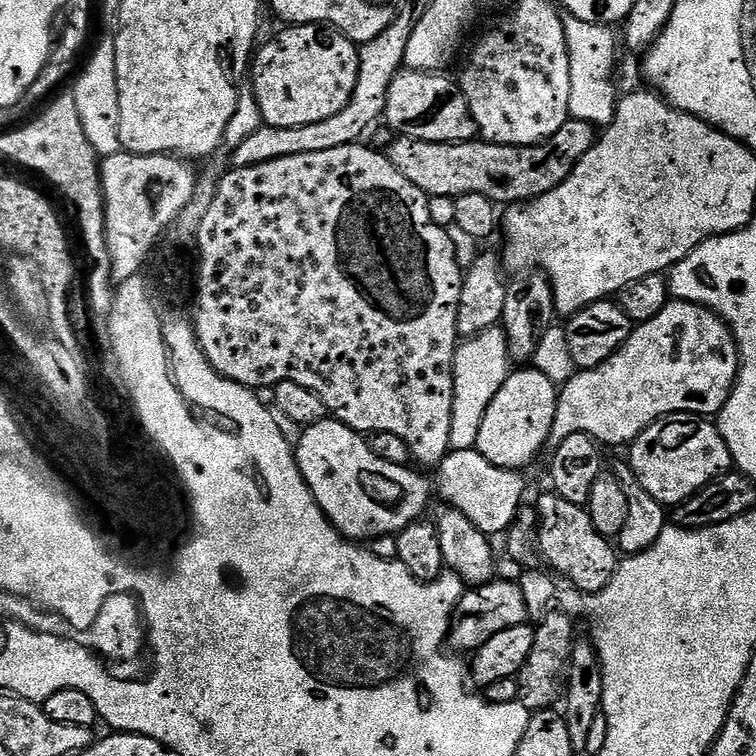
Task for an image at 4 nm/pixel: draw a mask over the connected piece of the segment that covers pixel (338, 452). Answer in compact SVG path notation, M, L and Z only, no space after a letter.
M325 418L316 424L307 425L294 451L298 470L306 486L310 486L318 506L330 523L350 541L371 542L379 536L396 536L427 513L424 511L432 500L432 488L427 478L412 472L411 467L403 468L382 462L382 458L370 450L367 439L340 420Z

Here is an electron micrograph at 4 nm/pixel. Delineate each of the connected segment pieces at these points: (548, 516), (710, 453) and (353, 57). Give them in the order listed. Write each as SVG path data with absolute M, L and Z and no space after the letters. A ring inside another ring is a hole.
M555 494L547 495L534 504L539 512L538 552L542 560L553 568L548 567L557 577L565 576L573 589L586 593L606 590L618 567L618 552L613 541L598 534L587 507L566 502Z
M689 412L670 414L663 416L661 420L655 420L646 430L642 430L642 434L638 434L638 438L632 441L627 452L626 461L637 476L642 490L646 490L659 504L665 506L675 506L689 500L698 490L719 480L721 476L728 475L734 468L732 455L719 427L711 419L698 418Z
M297 24L283 29L273 40L259 45L250 65L250 84L256 95L256 104L260 107L260 116L269 128L289 128L290 126L310 126L310 122L322 122L326 118L334 118L346 102L350 102L350 94L354 94L354 86L358 82L358 66L360 54L357 45L344 37L343 32L318 24Z

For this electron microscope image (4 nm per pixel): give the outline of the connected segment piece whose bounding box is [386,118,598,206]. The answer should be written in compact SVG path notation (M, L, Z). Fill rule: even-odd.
M569 118L562 126L562 130L558 130L558 134L543 140L540 144L527 144L521 148L513 144L490 144L480 138L467 140L464 144L435 144L402 136L391 141L386 155L398 170L398 174L402 174L406 182L414 182L414 186L418 186L418 190L422 190L429 198L482 194L498 206L511 206L537 200L542 194L554 190L571 174L574 166L578 166L578 162L586 158L589 150L596 145L597 139L598 129L595 124Z

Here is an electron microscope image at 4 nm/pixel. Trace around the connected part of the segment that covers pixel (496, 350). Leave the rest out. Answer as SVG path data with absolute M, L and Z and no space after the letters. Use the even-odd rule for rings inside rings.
M497 326L465 339L457 347L454 362L454 414L450 422L451 451L461 452L476 447L478 430L482 430L482 418L494 394L498 394L502 382L506 382L509 371L508 340L503 327Z

